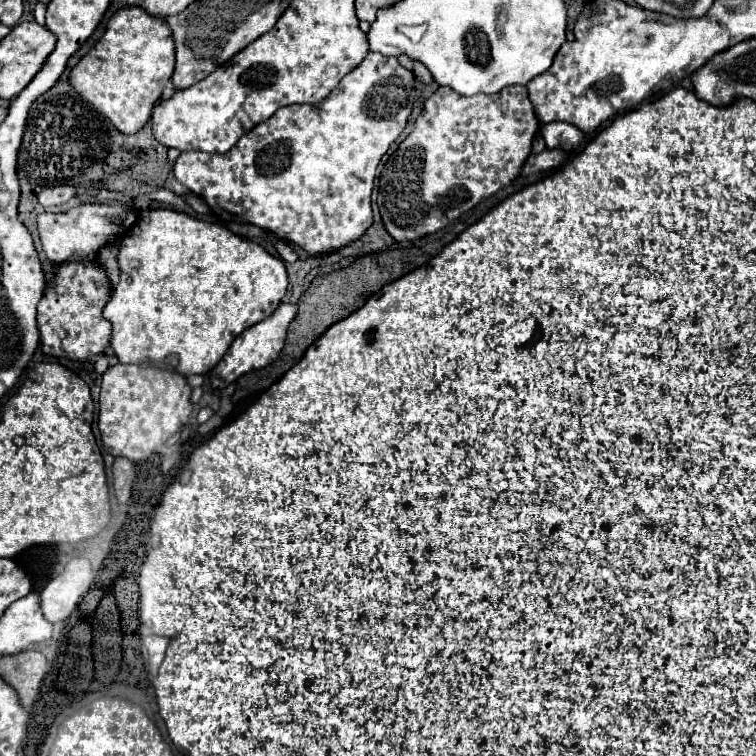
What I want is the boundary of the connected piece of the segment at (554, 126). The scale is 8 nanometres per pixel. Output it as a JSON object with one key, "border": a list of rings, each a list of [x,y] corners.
{"border":[[[567,122],[545,124],[541,130],[541,136],[545,138],[549,150],[559,148],[565,152],[571,152],[583,140],[583,132],[579,132],[579,128],[575,128],[573,124],[567,124]]]}

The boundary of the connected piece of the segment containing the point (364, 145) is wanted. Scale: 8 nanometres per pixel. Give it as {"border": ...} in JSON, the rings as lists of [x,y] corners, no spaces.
{"border":[[[369,52],[365,56],[365,60],[355,68],[351,70],[347,76],[341,78],[339,86],[319,104],[297,104],[297,106],[285,106],[285,108],[279,108],[279,112],[275,112],[269,120],[265,120],[263,124],[257,124],[251,132],[247,132],[237,144],[235,148],[231,148],[227,154],[203,154],[203,152],[183,152],[177,162],[175,162],[175,178],[185,184],[191,192],[199,194],[205,198],[205,202],[211,206],[215,202],[221,202],[221,200],[231,200],[235,204],[239,204],[239,210],[237,210],[237,216],[255,224],[255,226],[261,226],[261,228],[267,228],[267,230],[273,230],[277,232],[279,236],[287,236],[291,242],[299,244],[303,250],[307,252],[335,252],[339,250],[341,246],[349,244],[351,240],[357,240],[359,236],[363,236],[363,232],[371,226],[373,222],[373,214],[371,214],[371,190],[373,190],[373,178],[375,178],[375,170],[377,170],[377,164],[381,160],[381,156],[387,152],[387,148],[399,138],[399,134],[403,132],[403,128],[407,126],[407,120],[409,120],[409,114],[413,110],[413,102],[415,102],[415,76],[411,70],[403,68],[397,58],[389,58],[389,56],[383,56],[379,52]]]}

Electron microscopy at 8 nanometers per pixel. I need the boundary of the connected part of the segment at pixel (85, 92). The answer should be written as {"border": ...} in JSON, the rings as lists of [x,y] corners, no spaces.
{"border":[[[139,6],[119,8],[107,22],[101,40],[79,60],[69,74],[69,84],[99,114],[107,116],[123,134],[135,134],[151,116],[151,108],[175,68],[171,28]]]}

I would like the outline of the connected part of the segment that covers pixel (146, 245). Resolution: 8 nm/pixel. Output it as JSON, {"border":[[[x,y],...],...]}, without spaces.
{"border":[[[171,208],[139,212],[137,222],[121,238],[119,268],[119,284],[103,310],[103,316],[113,324],[111,348],[115,356],[123,364],[151,360],[167,368],[169,364],[165,362],[177,360],[171,368],[185,376],[211,372],[243,330],[277,310],[289,284],[285,264],[259,244],[241,238],[215,222],[203,222]]]}

